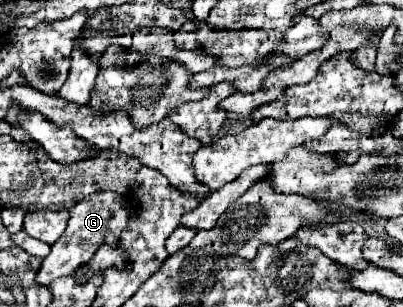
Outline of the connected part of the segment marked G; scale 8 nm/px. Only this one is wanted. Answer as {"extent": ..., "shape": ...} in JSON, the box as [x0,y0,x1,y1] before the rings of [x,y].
{"extent":[36,192,130,286],"shape":[[[94,192],[80,200],[76,206],[70,208],[70,220],[64,234],[56,240],[50,254],[42,260],[42,266],[38,270],[36,282],[42,286],[48,286],[52,280],[62,276],[72,276],[80,266],[84,266],[94,252],[102,246],[116,246],[120,232],[126,228],[126,222],[130,218],[130,206],[122,202],[122,196],[116,192]]]}

